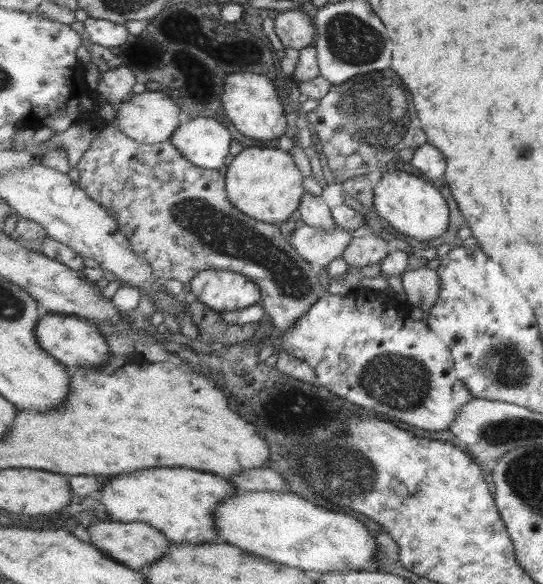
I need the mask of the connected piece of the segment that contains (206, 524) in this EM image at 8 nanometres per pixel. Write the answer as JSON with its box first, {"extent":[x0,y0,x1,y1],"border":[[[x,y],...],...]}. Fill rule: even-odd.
{"extent":[100,467,240,544],"border":[[[184,467],[143,468],[112,476],[101,489],[100,502],[111,520],[131,523],[145,522],[159,528],[171,542],[208,544],[218,543],[216,511],[227,498],[236,496],[240,489],[229,478],[211,472]]]}

